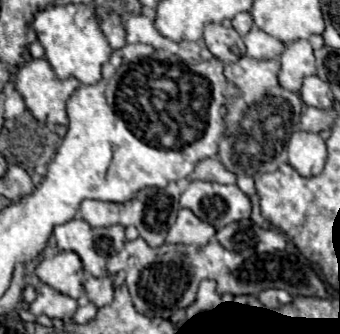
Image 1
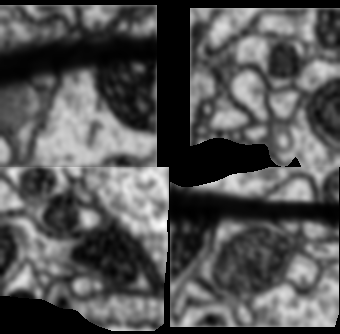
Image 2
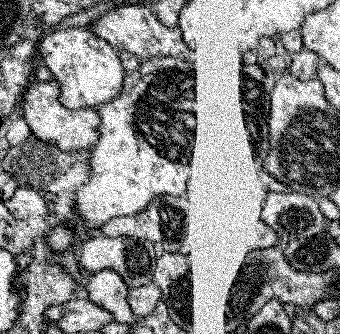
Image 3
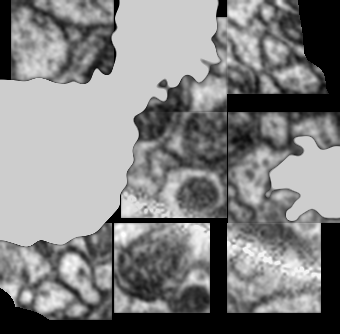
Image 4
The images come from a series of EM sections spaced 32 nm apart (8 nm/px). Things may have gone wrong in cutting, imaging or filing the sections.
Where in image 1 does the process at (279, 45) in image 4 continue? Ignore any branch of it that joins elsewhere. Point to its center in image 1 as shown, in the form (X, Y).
(315, 92)

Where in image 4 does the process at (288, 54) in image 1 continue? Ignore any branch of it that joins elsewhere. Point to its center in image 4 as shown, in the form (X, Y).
(247, 43)

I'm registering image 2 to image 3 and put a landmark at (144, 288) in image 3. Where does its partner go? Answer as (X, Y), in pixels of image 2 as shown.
(286, 90)

